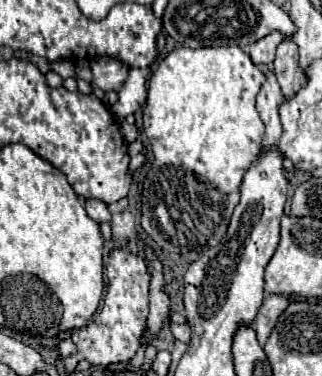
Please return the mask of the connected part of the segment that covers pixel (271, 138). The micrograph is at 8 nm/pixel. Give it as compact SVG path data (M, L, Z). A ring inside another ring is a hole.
M273 70L265 72L265 82L257 94L257 110L261 114L261 120L265 124L265 138L263 138L263 150L265 146L277 146L281 136L281 122L279 122L279 106L283 102L277 78Z

